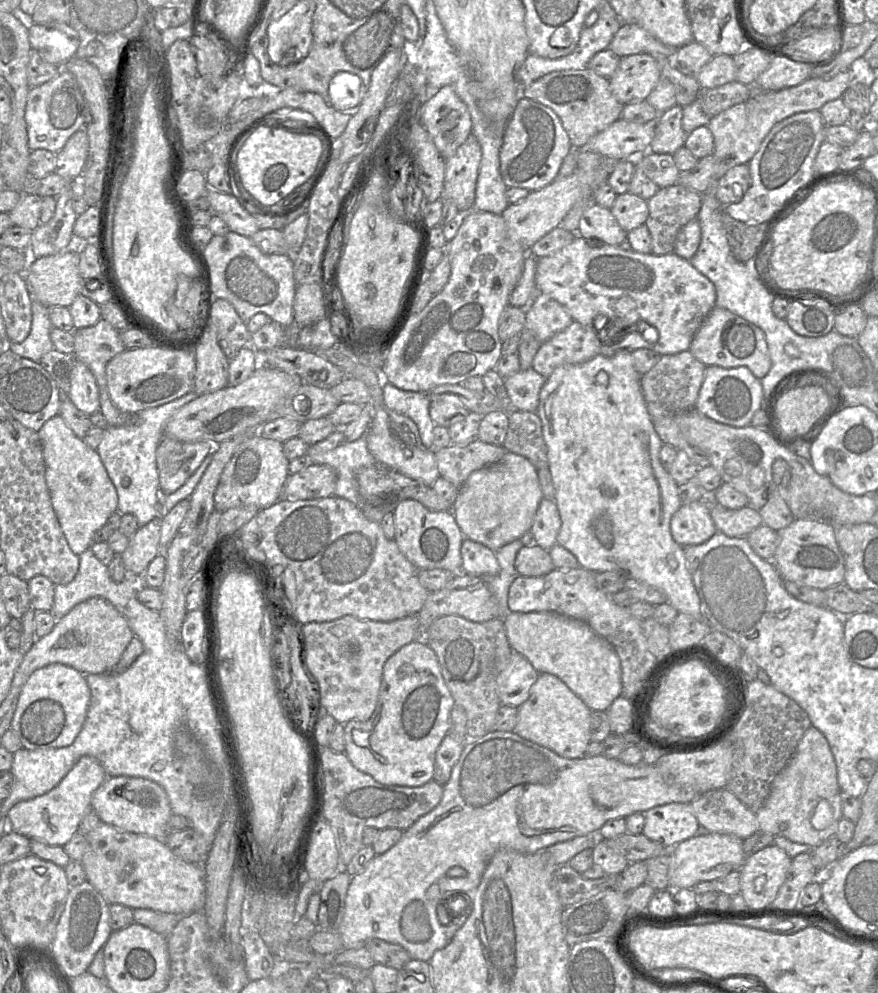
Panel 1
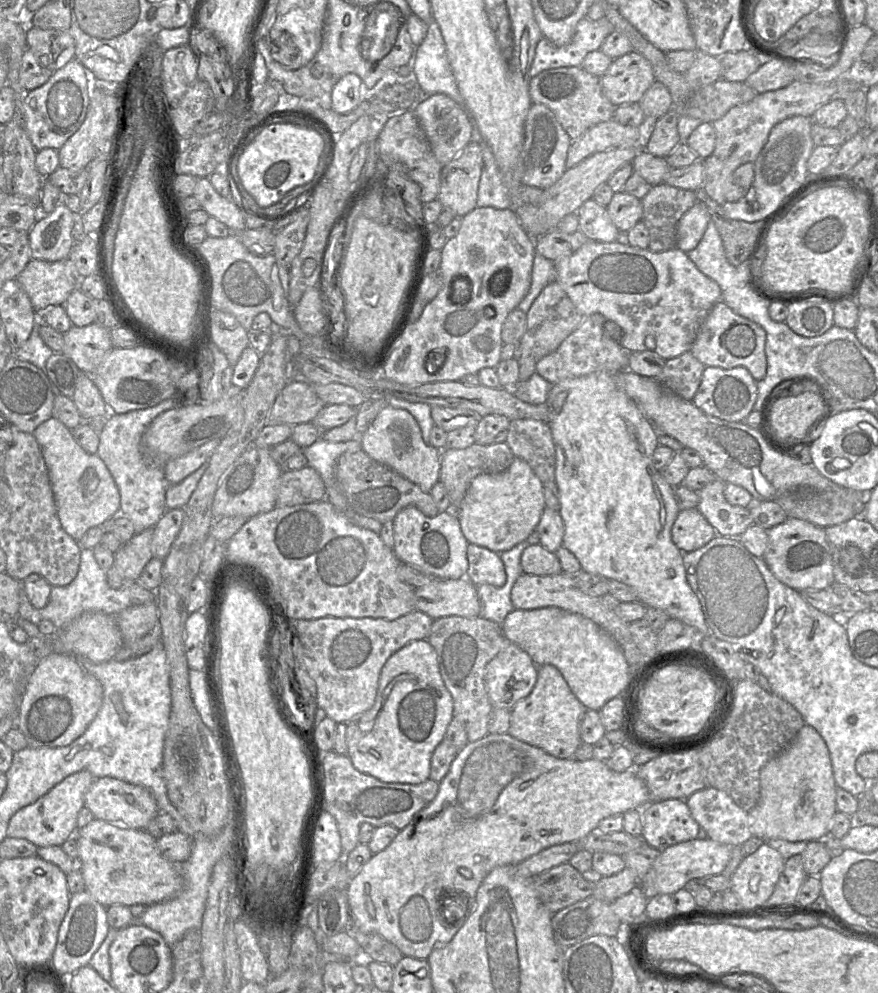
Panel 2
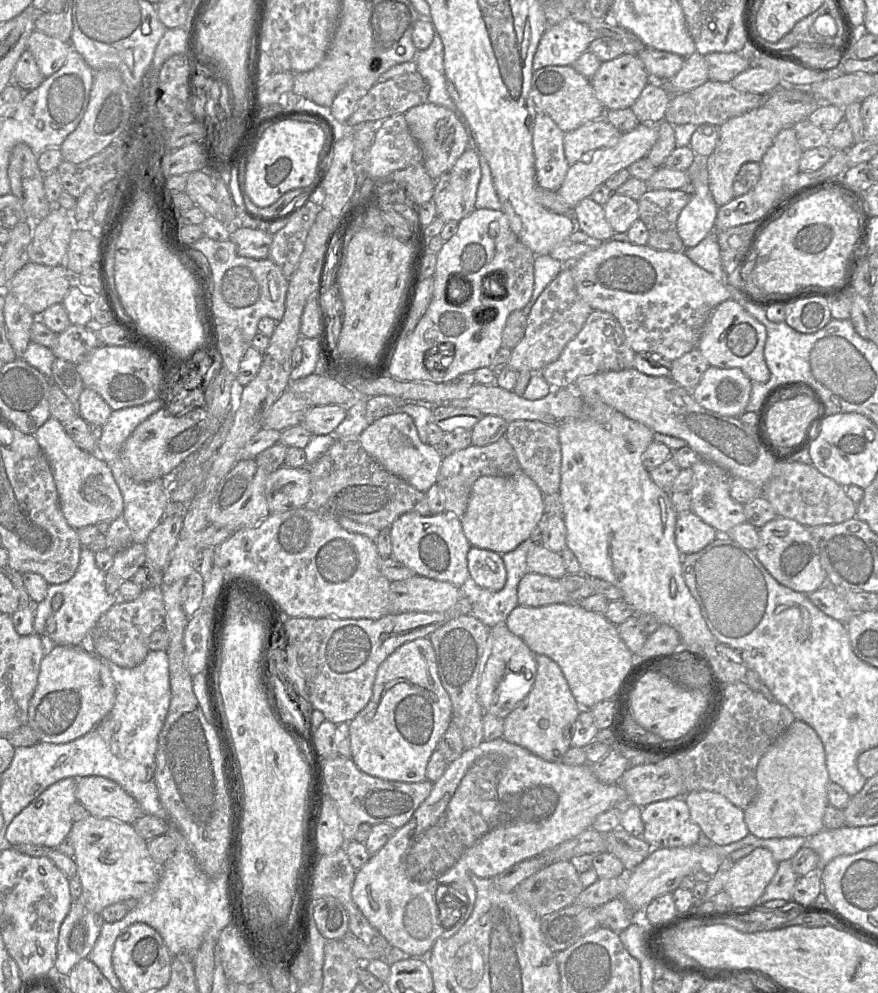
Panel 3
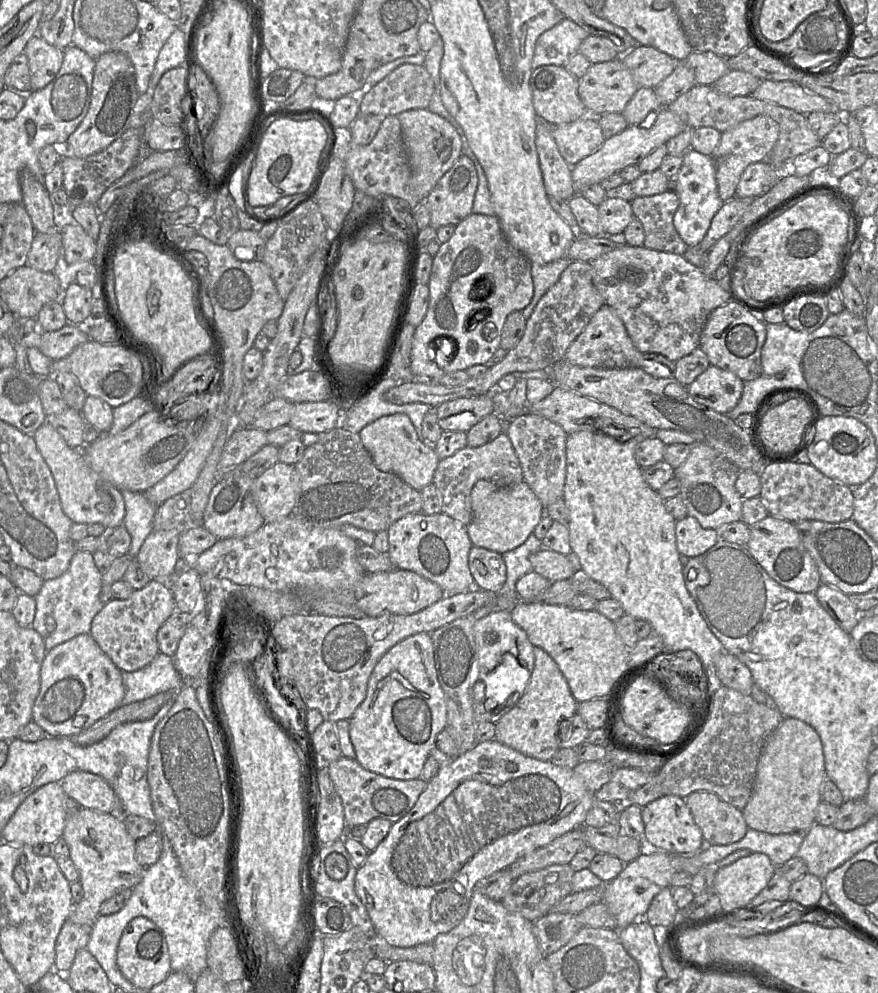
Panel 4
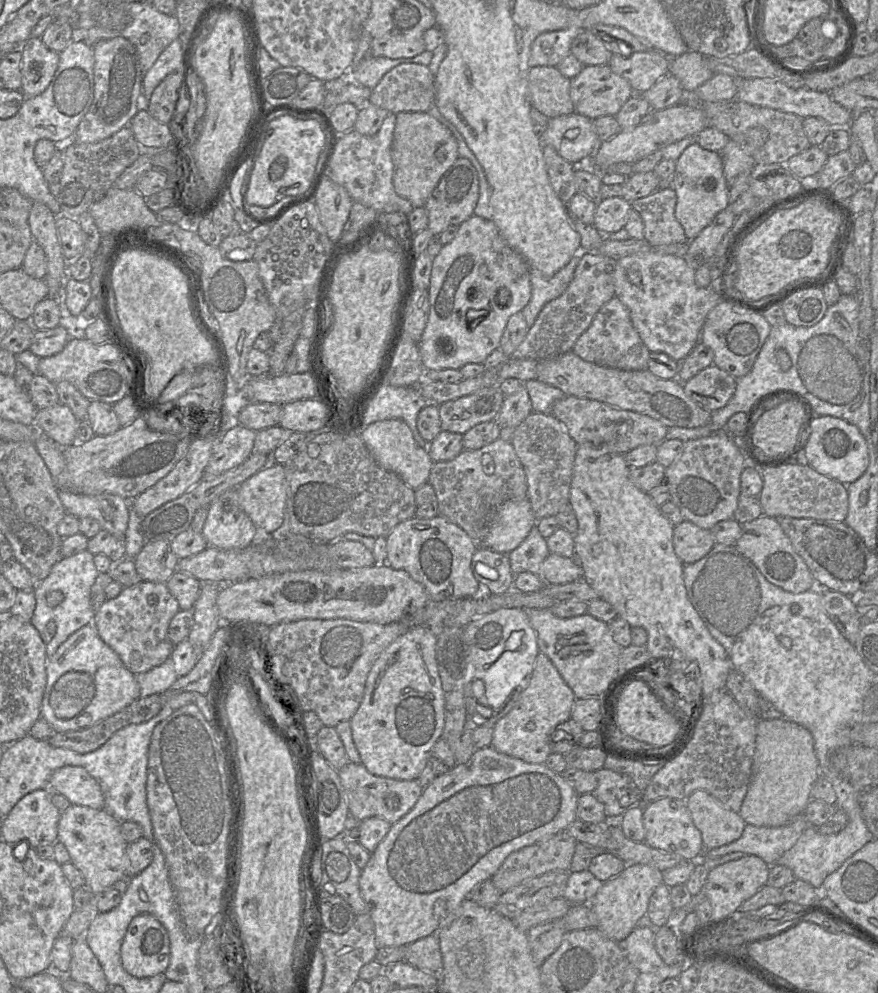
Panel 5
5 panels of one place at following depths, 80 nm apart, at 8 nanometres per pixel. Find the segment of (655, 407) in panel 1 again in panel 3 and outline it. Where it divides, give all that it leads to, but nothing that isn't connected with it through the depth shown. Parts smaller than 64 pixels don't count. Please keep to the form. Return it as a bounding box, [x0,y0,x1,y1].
[670,348,710,392]

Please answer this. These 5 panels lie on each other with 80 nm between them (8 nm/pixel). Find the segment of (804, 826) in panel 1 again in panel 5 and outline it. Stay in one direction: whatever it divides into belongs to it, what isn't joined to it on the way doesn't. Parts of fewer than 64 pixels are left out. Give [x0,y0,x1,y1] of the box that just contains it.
[738,718,819,827]

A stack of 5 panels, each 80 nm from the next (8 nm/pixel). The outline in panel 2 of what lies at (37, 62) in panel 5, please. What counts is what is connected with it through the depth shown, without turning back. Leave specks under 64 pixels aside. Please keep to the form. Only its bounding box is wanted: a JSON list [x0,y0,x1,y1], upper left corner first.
[27,24,75,72]

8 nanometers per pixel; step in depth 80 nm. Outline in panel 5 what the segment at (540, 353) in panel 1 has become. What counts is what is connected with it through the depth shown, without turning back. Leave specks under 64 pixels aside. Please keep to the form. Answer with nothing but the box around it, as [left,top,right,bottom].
[572,296,651,370]

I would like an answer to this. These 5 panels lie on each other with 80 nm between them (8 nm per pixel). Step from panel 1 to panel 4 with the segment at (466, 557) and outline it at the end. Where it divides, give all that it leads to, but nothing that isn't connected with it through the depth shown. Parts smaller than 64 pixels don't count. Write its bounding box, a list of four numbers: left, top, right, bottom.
[468,546,506,592]

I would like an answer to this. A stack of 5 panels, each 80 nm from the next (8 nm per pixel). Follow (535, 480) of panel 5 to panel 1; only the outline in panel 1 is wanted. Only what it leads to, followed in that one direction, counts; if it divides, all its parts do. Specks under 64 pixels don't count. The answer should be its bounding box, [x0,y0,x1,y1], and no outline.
[503,410,547,468]

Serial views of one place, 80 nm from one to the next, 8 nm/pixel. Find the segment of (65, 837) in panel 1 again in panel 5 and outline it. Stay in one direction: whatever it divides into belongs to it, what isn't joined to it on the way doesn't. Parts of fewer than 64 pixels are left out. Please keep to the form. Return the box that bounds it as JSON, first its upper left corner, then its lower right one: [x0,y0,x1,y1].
[1,787,61,848]

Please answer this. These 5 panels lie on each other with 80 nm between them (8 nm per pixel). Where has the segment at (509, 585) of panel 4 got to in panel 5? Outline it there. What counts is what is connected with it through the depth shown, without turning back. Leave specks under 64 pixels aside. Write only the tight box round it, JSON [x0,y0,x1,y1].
[508,524,549,581]

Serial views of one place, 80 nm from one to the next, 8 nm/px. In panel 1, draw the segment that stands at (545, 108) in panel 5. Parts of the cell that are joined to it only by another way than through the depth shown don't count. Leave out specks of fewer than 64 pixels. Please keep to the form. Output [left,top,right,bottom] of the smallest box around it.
[522,68,624,147]

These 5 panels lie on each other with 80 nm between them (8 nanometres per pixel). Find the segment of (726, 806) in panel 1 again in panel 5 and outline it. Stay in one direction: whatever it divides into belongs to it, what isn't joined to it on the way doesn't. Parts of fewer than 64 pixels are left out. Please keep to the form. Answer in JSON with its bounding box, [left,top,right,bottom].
[686,790,746,849]

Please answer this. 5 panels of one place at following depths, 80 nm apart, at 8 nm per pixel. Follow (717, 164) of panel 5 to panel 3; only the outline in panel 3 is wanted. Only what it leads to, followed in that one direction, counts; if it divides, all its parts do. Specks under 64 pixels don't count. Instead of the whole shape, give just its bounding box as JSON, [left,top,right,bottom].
[677,155,718,248]

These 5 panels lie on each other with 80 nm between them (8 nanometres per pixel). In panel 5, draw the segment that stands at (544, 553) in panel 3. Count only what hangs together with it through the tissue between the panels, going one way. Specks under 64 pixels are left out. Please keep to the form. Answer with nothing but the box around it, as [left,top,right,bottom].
[537,553,583,585]

